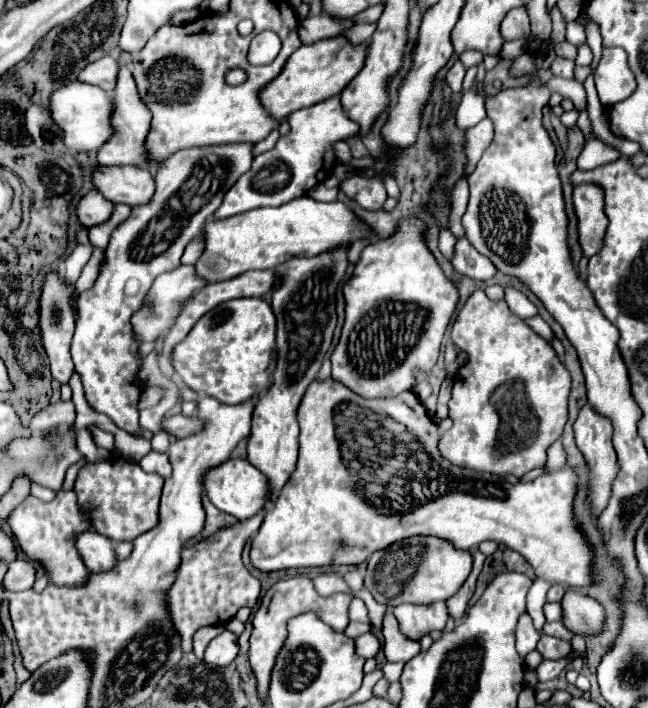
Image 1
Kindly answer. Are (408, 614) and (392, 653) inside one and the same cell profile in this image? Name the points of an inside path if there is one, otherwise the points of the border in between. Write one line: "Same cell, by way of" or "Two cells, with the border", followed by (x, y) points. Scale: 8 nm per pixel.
Two cells, with the border (392, 609), (394, 617), (397, 619), (400, 633), (402, 633), (402, 635), (405, 638), (410, 639), (410, 641), (420, 642)

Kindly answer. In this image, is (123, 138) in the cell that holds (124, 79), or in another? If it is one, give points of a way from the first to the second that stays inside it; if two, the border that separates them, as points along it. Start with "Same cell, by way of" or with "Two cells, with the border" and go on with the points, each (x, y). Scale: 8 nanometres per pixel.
Same cell, by way of (128, 109)

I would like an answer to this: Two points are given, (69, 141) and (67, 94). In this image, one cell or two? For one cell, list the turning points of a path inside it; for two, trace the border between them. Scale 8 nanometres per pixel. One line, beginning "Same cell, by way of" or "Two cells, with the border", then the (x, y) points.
Same cell, by way of (85, 117)

